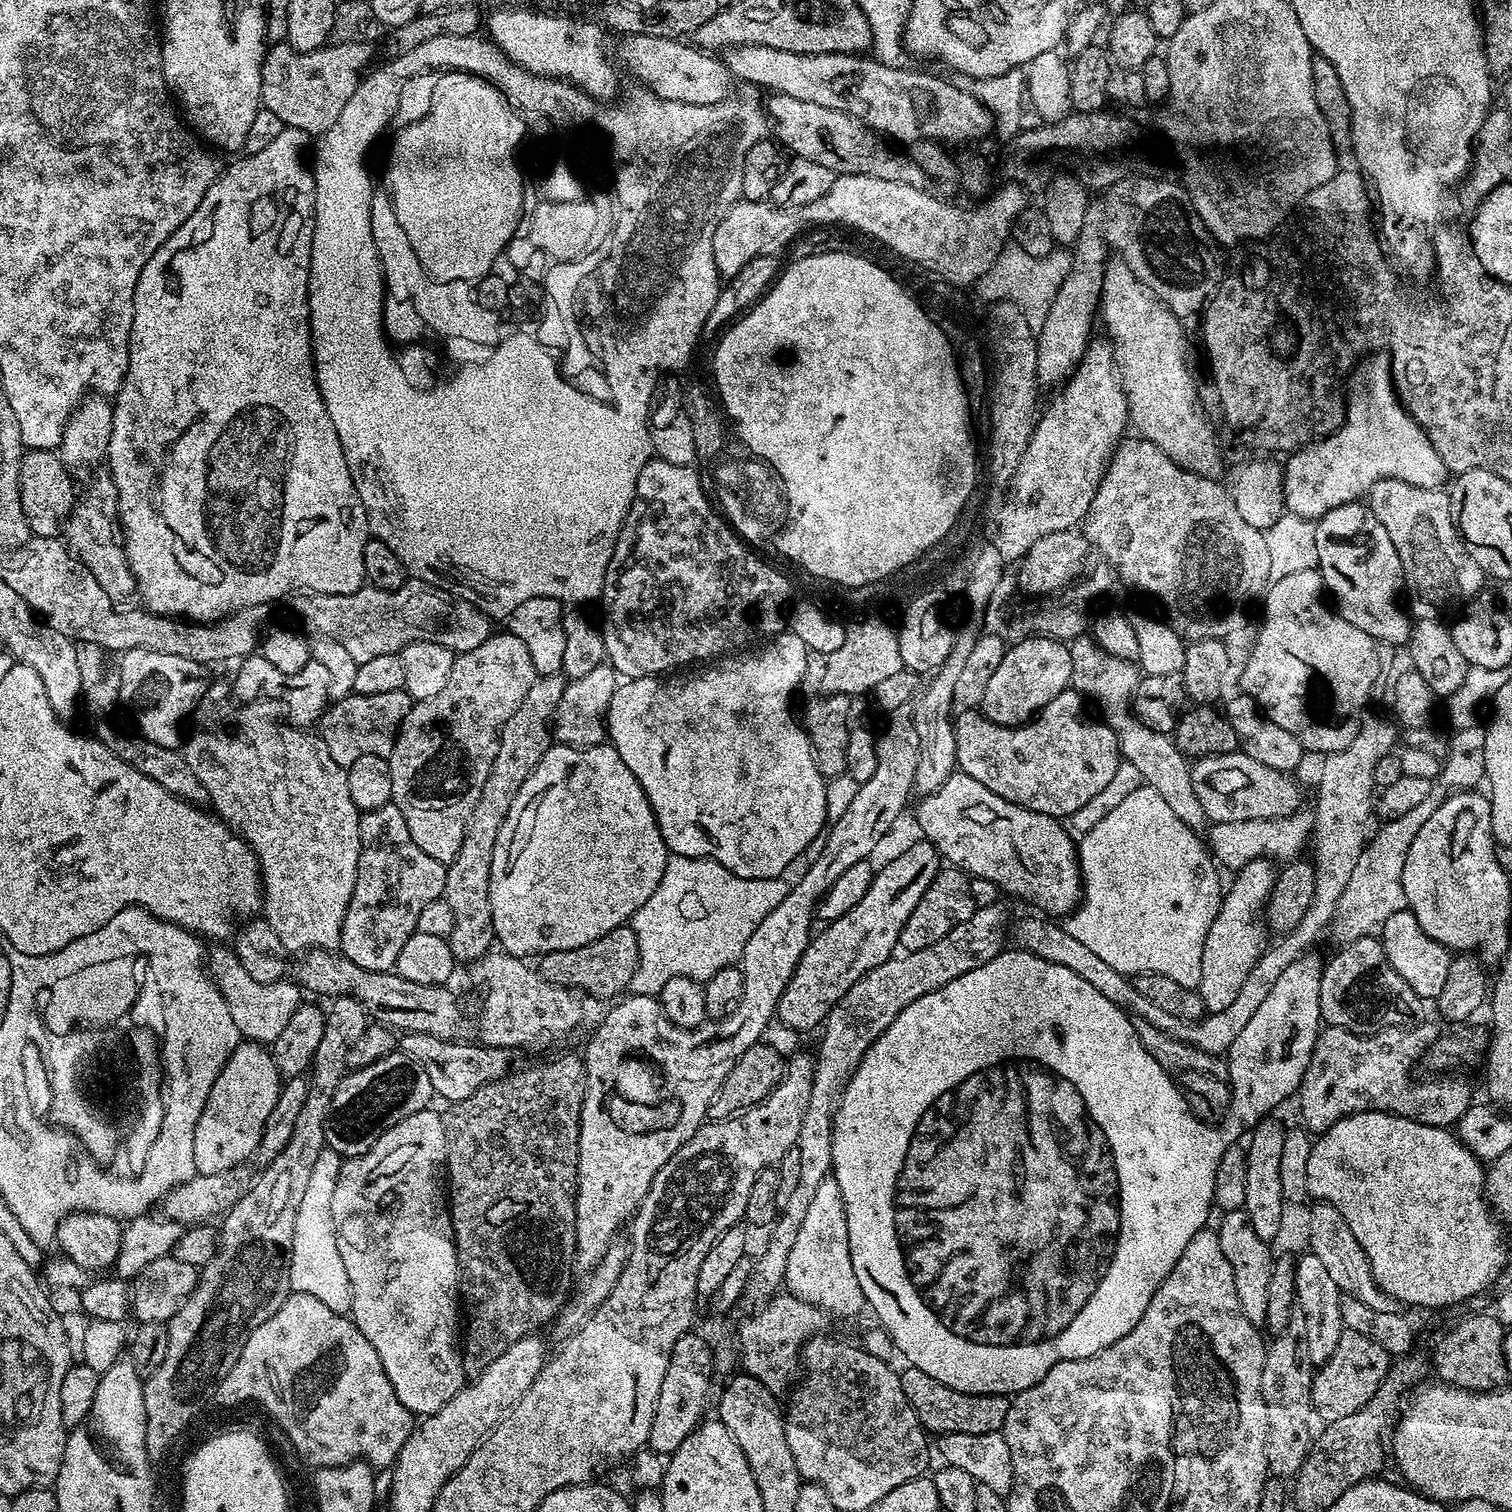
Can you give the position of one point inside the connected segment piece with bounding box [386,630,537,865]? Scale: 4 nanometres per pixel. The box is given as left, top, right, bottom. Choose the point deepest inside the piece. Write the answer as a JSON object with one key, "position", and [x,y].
{"position":[445,746]}

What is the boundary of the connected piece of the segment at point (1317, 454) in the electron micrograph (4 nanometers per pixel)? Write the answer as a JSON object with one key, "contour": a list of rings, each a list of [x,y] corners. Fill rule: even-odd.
{"contour":[[[1372,354],[1367,357],[1368,361],[1364,364],[1364,372],[1357,371],[1355,373],[1356,378],[1353,380],[1352,393],[1350,391],[1346,396],[1346,415],[1344,417],[1344,425],[1338,429],[1337,432],[1333,432],[1331,436],[1324,437],[1323,440],[1314,440],[1310,444],[1305,444],[1303,448],[1291,453],[1287,457],[1288,464],[1283,465],[1284,469],[1284,502],[1287,511],[1294,516],[1301,516],[1307,520],[1316,522],[1319,521],[1321,516],[1325,516],[1327,512],[1334,510],[1342,506],[1343,504],[1355,504],[1361,498],[1367,497],[1368,493],[1371,492],[1374,485],[1379,480],[1401,480],[1402,482],[1410,482],[1410,486],[1422,486],[1423,488],[1440,488],[1443,485],[1443,480],[1450,476],[1448,468],[1443,464],[1442,458],[1439,457],[1438,450],[1431,444],[1431,438],[1426,433],[1425,428],[1419,424],[1412,417],[1408,409],[1405,408],[1402,403],[1401,397],[1398,395],[1397,385],[1394,383],[1394,364],[1387,355],[1376,356],[1380,354]]]}

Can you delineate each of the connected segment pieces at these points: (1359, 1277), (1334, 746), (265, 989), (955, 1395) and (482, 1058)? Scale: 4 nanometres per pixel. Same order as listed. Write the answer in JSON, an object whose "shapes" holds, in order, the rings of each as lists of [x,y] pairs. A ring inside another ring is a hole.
{"shapes":[[[[1316,1202],[1311,1206],[1313,1208],[1308,1212],[1307,1247],[1324,1263],[1326,1271],[1329,1272],[1330,1278],[1334,1278],[1334,1282],[1340,1287],[1341,1293],[1357,1296],[1359,1300],[1366,1302],[1366,1306],[1370,1306],[1374,1310],[1397,1311],[1398,1301],[1393,1296],[1389,1296],[1376,1283],[1376,1278],[1372,1274],[1372,1267],[1368,1265],[1366,1254],[1362,1250],[1362,1246],[1358,1246],[1358,1238],[1354,1238],[1354,1234],[1350,1234],[1350,1226],[1346,1226],[1342,1214],[1338,1214],[1338,1210],[1334,1206],[1323,1202]]],[[[1316,570],[1275,581],[1269,587],[1263,604],[1264,625],[1256,636],[1248,665],[1240,676],[1240,684],[1244,687],[1241,689],[1256,699],[1265,716],[1278,722],[1282,730],[1290,730],[1290,734],[1294,734],[1309,753],[1346,750],[1346,746],[1354,742],[1354,734],[1358,734],[1360,715],[1372,696],[1372,687],[1381,679],[1377,641],[1372,640],[1370,634],[1362,634],[1358,626],[1350,626],[1350,622],[1340,616],[1326,599],[1324,580]]],[[[228,946],[213,947],[216,948],[213,952],[211,949],[206,960],[206,971],[222,994],[226,1006],[230,1006],[230,1018],[234,1018],[234,1026],[238,1026],[241,1037],[248,1042],[271,1045],[278,1034],[282,1034],[286,1022],[290,1022],[290,1014],[294,1014],[296,1007],[302,1003],[302,989],[299,984],[287,979],[263,984],[250,978],[235,951],[224,947]]],[[[911,1366],[905,1369],[900,1372],[902,1394],[906,1394],[906,1402],[914,1406],[914,1414],[918,1414],[918,1422],[925,1432],[941,1437],[946,1434],[990,1434],[1003,1429],[1006,1410],[1010,1410],[1010,1399],[1007,1395],[998,1392],[970,1393],[954,1390],[938,1382],[938,1378],[922,1374],[922,1370]]],[[[409,1032],[399,1037],[398,1048],[410,1058],[414,1058],[414,1062],[423,1066],[430,1077],[433,1093],[439,1099],[441,1096],[442,1099],[448,1100],[447,1102],[455,1102],[462,1098],[470,1098],[474,1090],[507,1076],[510,1071],[509,1049],[489,1048],[488,1045],[479,1042],[468,1043],[434,1038],[430,1034]]]]}

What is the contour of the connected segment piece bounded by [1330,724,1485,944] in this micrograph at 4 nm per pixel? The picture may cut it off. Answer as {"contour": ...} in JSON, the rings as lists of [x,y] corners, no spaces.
{"contour":[[[1480,724],[1455,729],[1447,743],[1446,756],[1438,773],[1431,781],[1427,794],[1409,813],[1387,820],[1373,833],[1364,848],[1350,880],[1343,890],[1336,908],[1335,918],[1330,925],[1330,936],[1340,944],[1362,937],[1379,937],[1382,926],[1391,915],[1407,909],[1408,899],[1402,887],[1402,871],[1410,845],[1417,837],[1422,825],[1446,802],[1455,791],[1470,790],[1484,780],[1485,772],[1485,727]]]}

